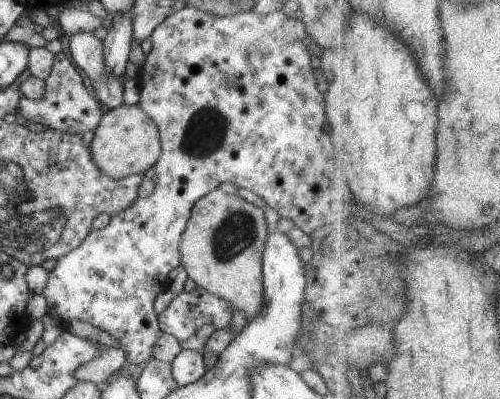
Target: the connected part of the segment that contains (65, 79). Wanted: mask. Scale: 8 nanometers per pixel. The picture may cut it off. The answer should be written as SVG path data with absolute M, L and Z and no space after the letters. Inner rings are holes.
M62 52L54 54L53 64L48 76L43 80L44 94L38 100L29 100L21 97L18 100L16 113L25 120L47 126L47 130L52 132L66 132L66 134L76 134L82 136L86 131L96 128L101 114L103 113L98 106L98 102L86 92L84 82L72 62L64 56Z

